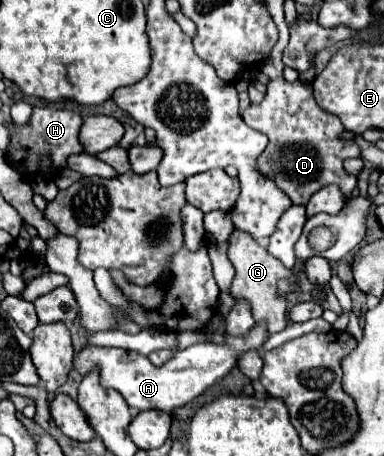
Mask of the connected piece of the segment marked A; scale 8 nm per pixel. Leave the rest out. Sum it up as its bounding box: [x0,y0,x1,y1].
[74,323,268,413]

